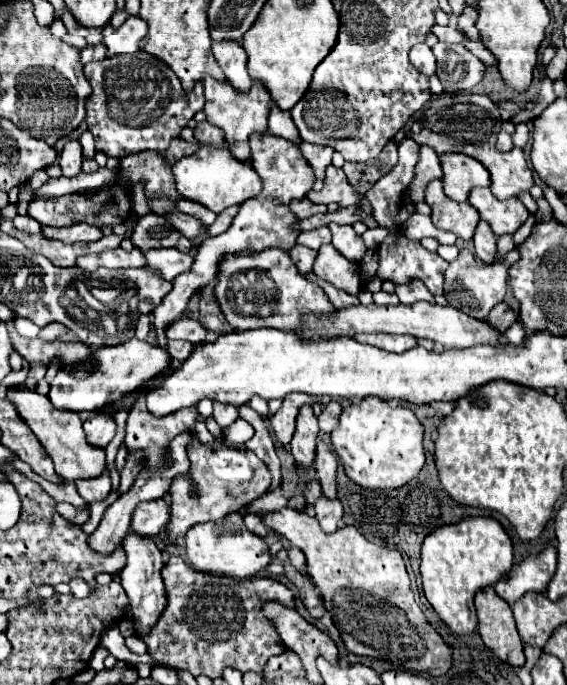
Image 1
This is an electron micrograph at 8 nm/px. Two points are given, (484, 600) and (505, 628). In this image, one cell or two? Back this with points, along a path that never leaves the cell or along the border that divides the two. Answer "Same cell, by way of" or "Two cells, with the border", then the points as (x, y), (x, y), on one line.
Same cell, by way of (498, 613)

